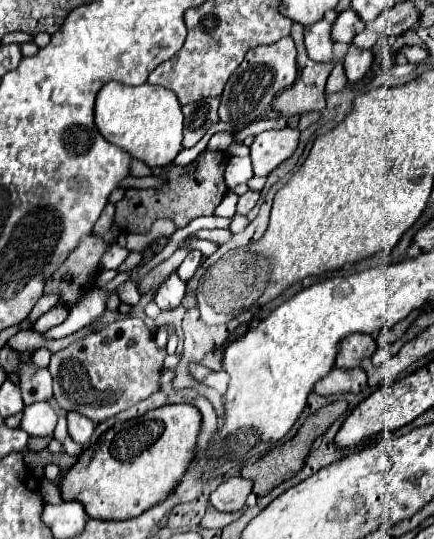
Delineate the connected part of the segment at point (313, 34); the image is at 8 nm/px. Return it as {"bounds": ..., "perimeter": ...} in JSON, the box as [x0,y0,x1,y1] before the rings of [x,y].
{"bounds":[304,18,334,62],"perimeter":[[[324,18],[304,26],[304,44],[306,44],[306,52],[312,60],[316,62],[330,62],[334,60],[334,52],[332,52],[332,38],[330,38],[330,22],[326,22]]]}

